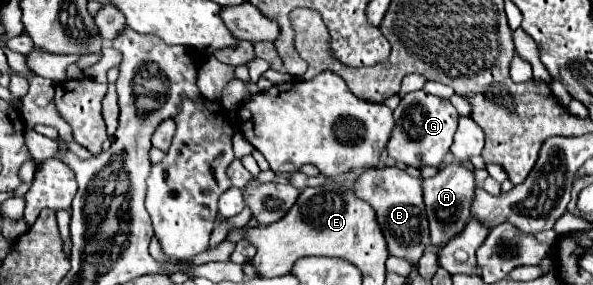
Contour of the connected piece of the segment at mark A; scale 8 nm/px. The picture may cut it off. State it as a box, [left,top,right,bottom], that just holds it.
[422,164,476,246]

